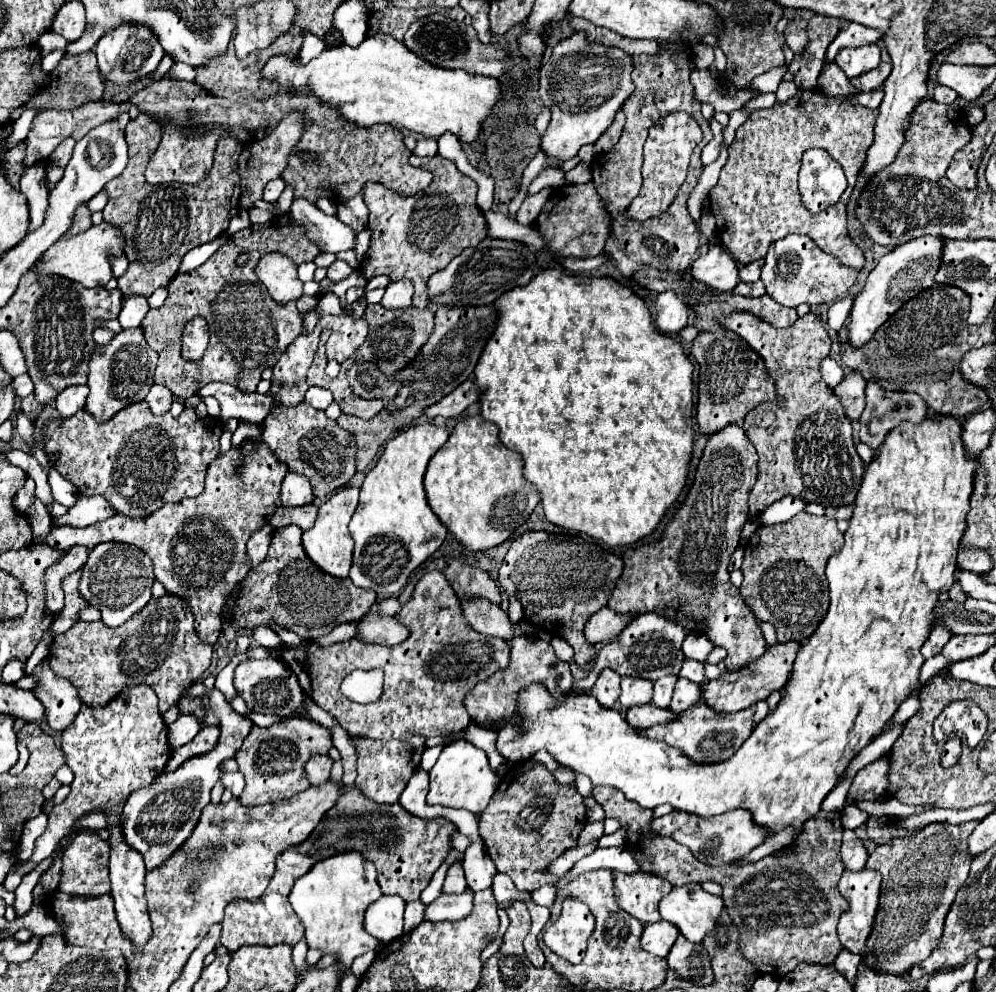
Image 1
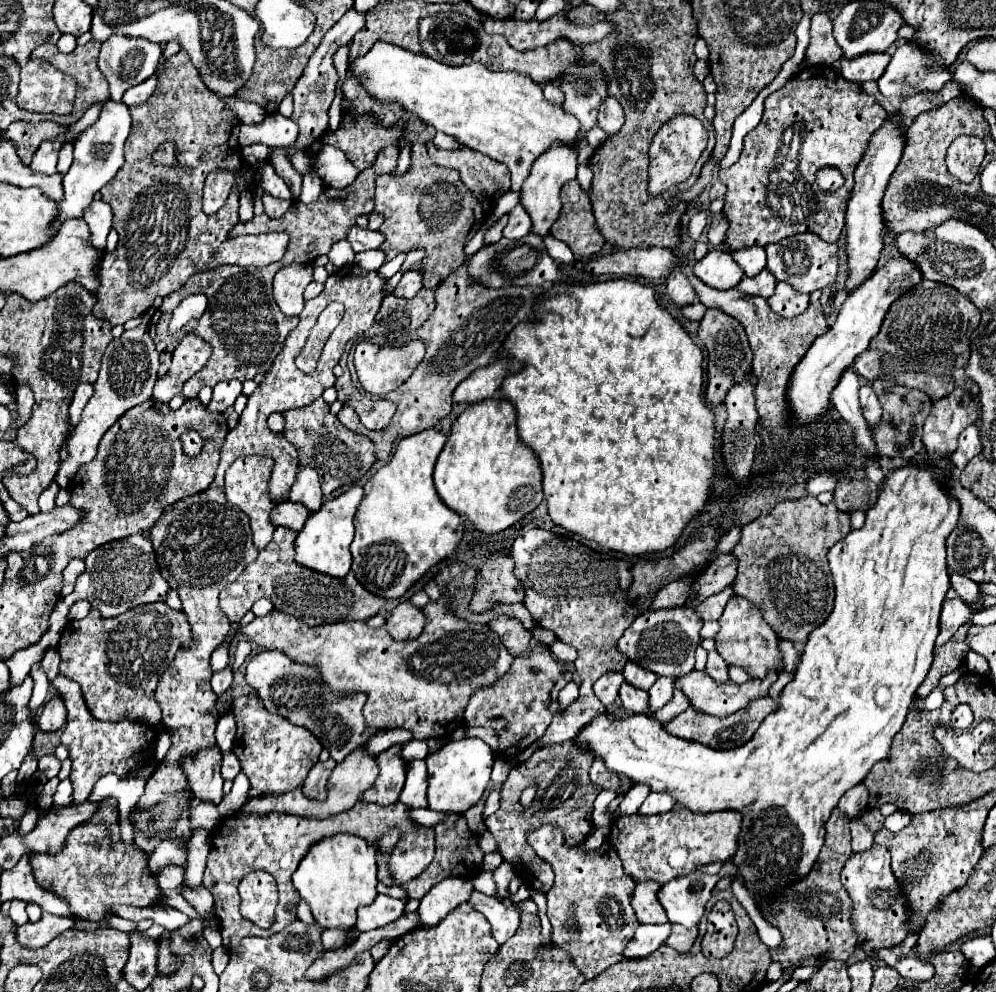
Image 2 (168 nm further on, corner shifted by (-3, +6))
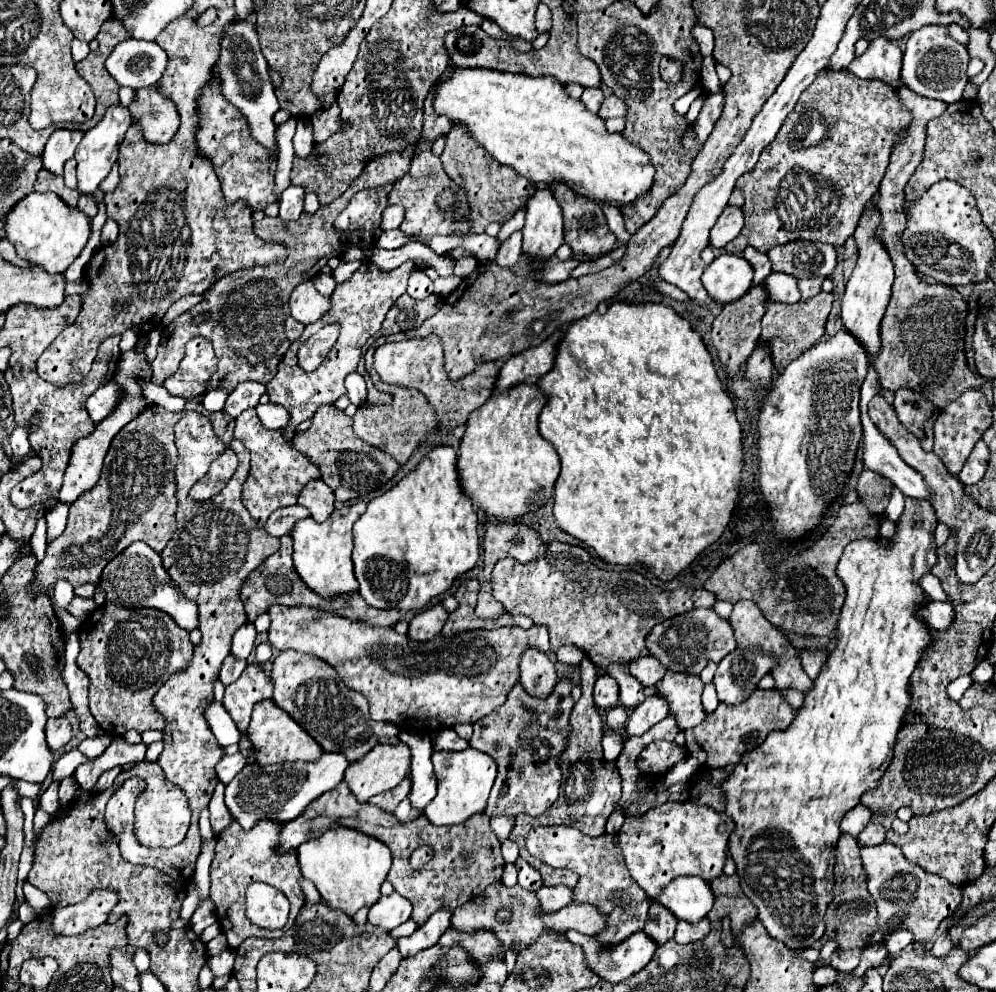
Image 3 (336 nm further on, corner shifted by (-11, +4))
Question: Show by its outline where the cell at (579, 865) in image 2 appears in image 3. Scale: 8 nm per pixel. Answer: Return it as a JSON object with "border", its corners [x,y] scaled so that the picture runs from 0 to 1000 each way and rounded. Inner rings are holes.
{"border":[[[566,831],[542,833],[530,839],[528,855],[532,863],[542,865],[546,871],[554,875],[572,875],[582,881],[582,887],[576,895],[576,901],[578,901],[576,909],[596,911],[604,921],[610,923],[610,935],[602,940],[604,950],[620,952],[633,942],[647,935],[653,905],[631,881],[618,841],[604,841],[600,845],[592,845],[592,843],[586,843],[582,837],[574,833],[566,833]]]}

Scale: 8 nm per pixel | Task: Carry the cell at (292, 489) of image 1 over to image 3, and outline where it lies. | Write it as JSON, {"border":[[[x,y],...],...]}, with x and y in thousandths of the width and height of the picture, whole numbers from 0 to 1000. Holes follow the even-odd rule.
{"border":[[[313,484],[301,496],[299,508],[309,512],[317,526],[325,526],[335,514],[335,496],[323,484]]]}

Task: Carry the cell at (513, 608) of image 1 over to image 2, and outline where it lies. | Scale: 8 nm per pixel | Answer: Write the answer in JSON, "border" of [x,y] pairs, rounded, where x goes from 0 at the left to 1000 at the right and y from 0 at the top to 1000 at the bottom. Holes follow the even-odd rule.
{"border":[[[494,560],[494,565],[482,573],[482,589],[472,607],[476,617],[488,615],[496,607],[516,609],[526,605],[524,587],[514,579],[514,573],[514,563],[500,560]]]}

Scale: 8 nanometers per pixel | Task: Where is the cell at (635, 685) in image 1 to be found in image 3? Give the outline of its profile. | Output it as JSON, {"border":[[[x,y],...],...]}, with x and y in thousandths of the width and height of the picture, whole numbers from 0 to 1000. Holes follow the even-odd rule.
{"border":[[[647,661],[647,663],[639,663],[631,669],[633,673],[633,679],[649,694],[657,692],[661,685],[667,683],[669,675],[667,671],[657,663],[657,661]]]}

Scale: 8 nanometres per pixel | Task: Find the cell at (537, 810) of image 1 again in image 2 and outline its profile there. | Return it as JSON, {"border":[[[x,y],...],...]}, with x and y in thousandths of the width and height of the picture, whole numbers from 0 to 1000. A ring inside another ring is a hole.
{"border":[[[568,746],[564,750],[550,750],[538,756],[528,768],[522,768],[512,776],[512,782],[504,794],[502,815],[488,825],[488,835],[498,845],[504,865],[518,875],[518,883],[526,891],[540,899],[548,901],[554,895],[554,871],[548,871],[548,867],[542,867],[542,863],[534,859],[528,843],[530,839],[536,839],[546,831],[558,831],[566,839],[568,851],[586,849],[586,845],[594,839],[594,810],[602,798],[602,794],[598,794],[588,780],[588,770],[594,772],[594,768],[594,758],[580,754],[576,746]],[[530,790],[538,790],[540,796],[538,806],[532,810],[532,815],[526,815],[522,810],[522,798]]]}

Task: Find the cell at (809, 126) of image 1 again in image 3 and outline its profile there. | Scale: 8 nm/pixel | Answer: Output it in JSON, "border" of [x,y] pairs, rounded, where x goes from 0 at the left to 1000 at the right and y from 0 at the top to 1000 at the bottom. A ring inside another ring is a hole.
{"border":[[[823,71],[819,81],[805,93],[801,105],[787,121],[777,143],[763,155],[757,171],[741,179],[739,190],[743,190],[749,200],[745,208],[749,226],[727,252],[733,256],[745,256],[747,250],[755,248],[761,254],[771,254],[779,246],[795,242],[815,242],[843,250],[857,236],[867,208],[882,194],[894,155],[912,133],[914,123],[916,113],[904,107],[904,99],[896,87],[884,81],[867,83],[851,71]]]}

